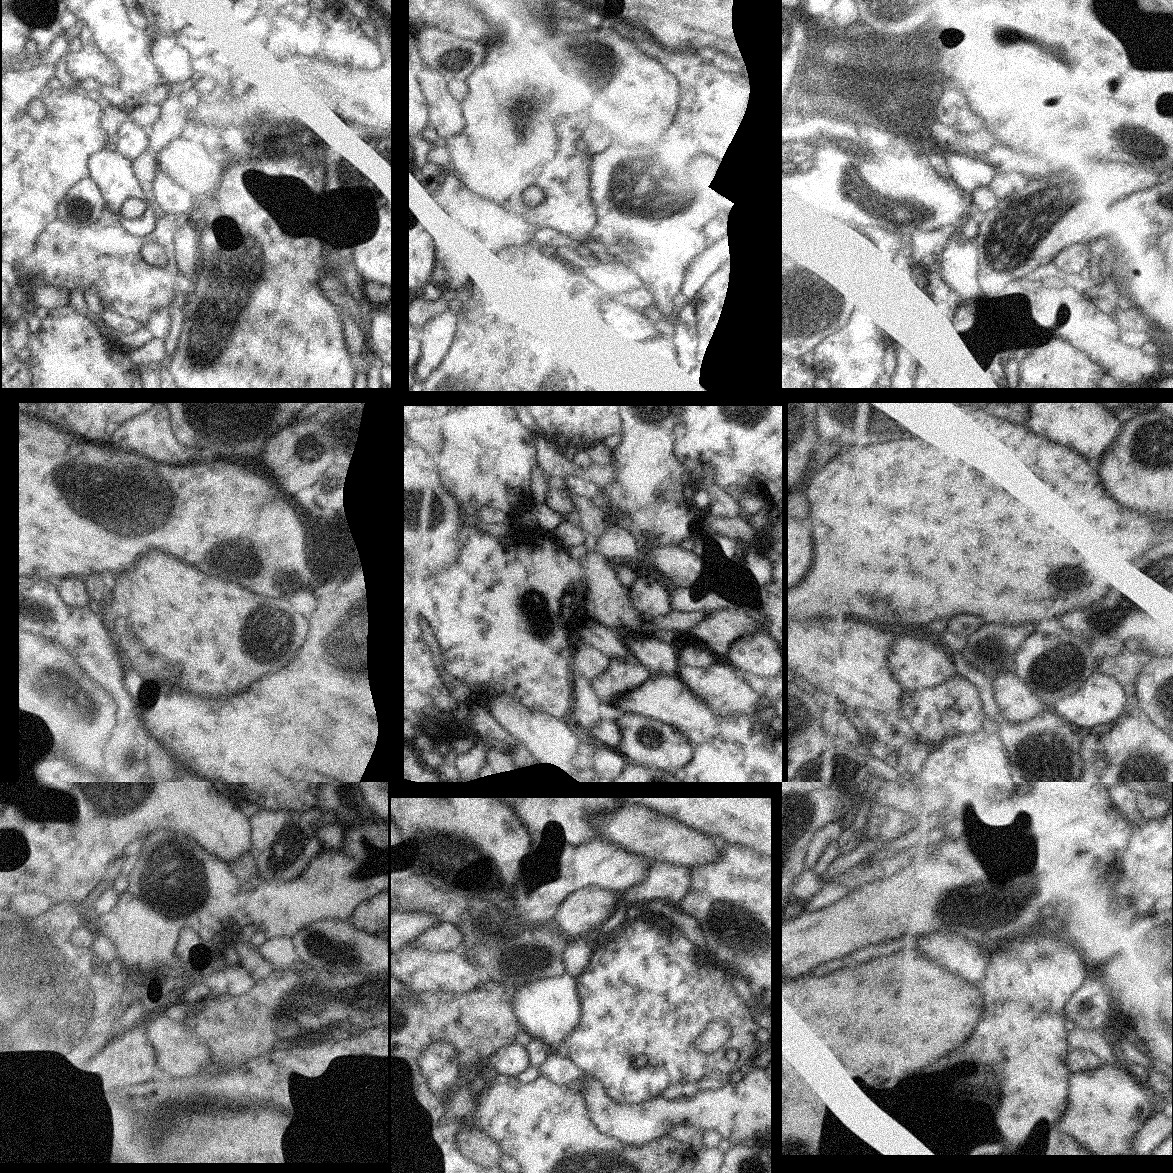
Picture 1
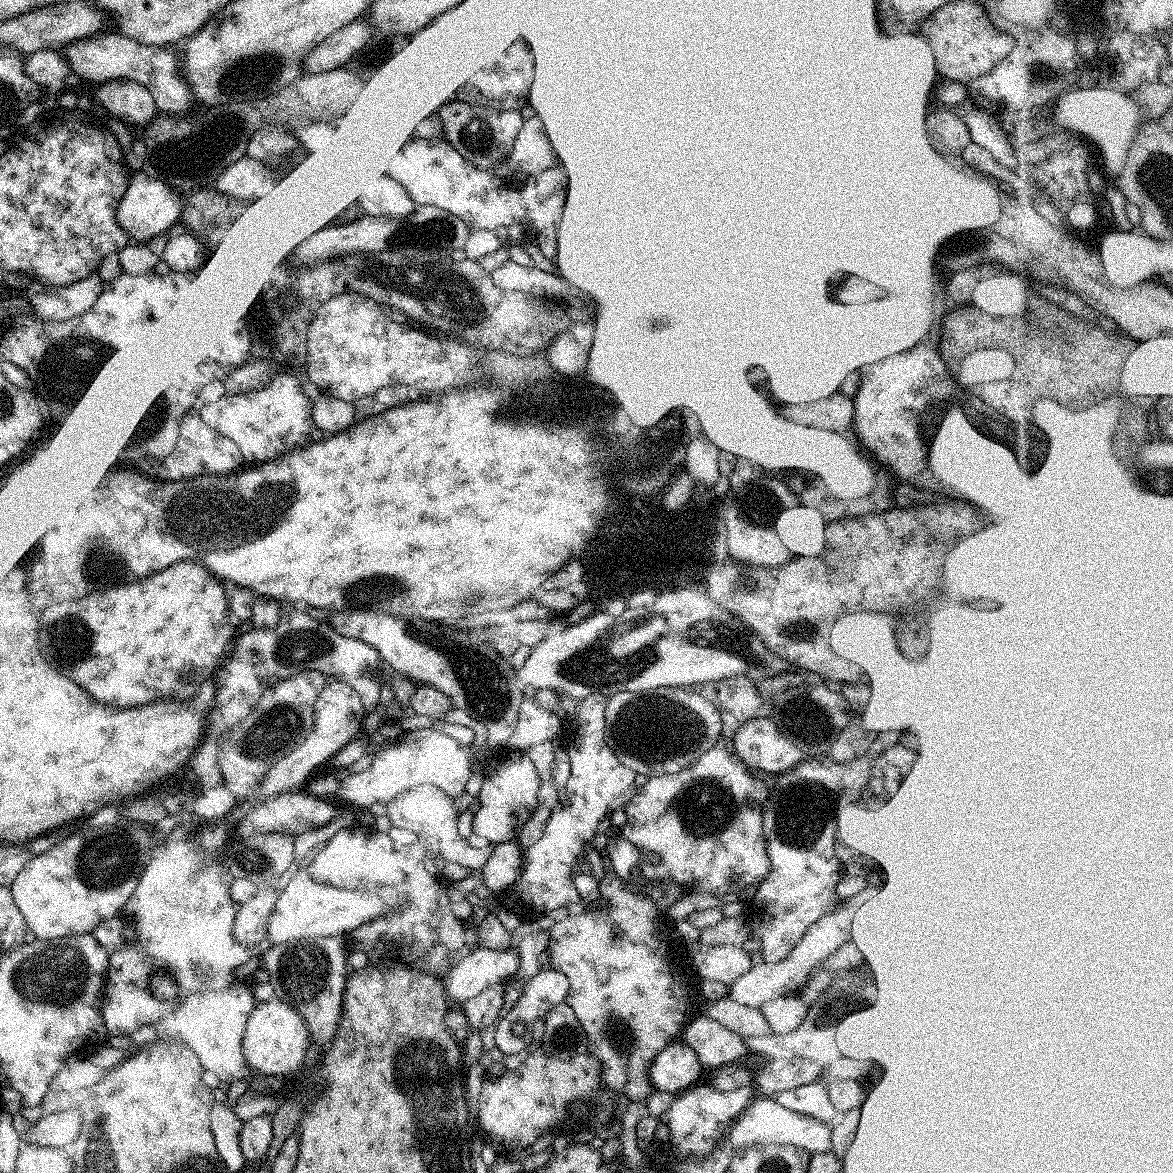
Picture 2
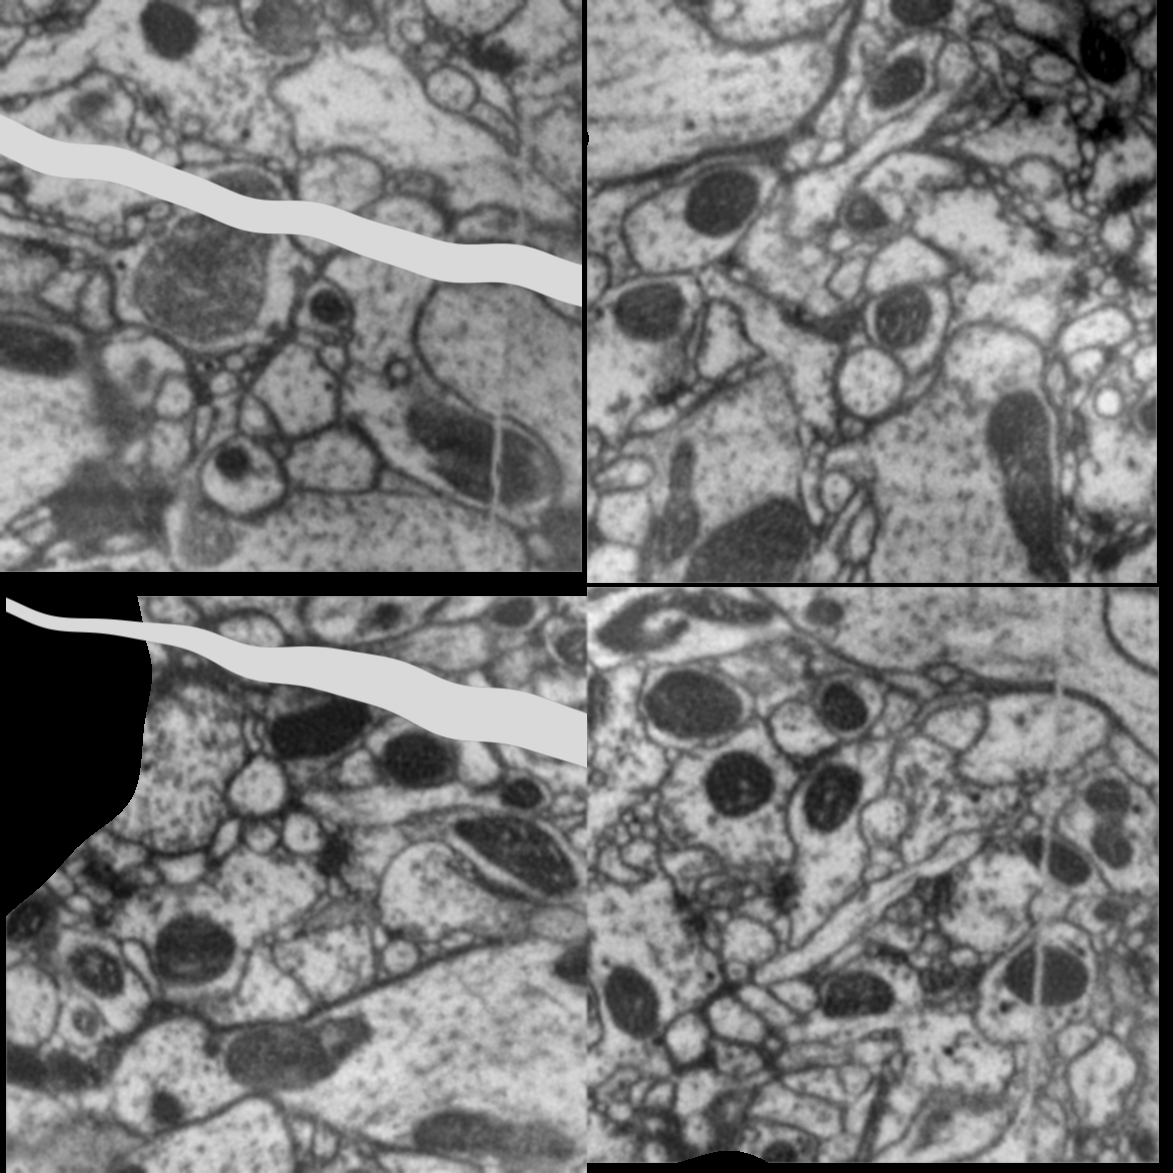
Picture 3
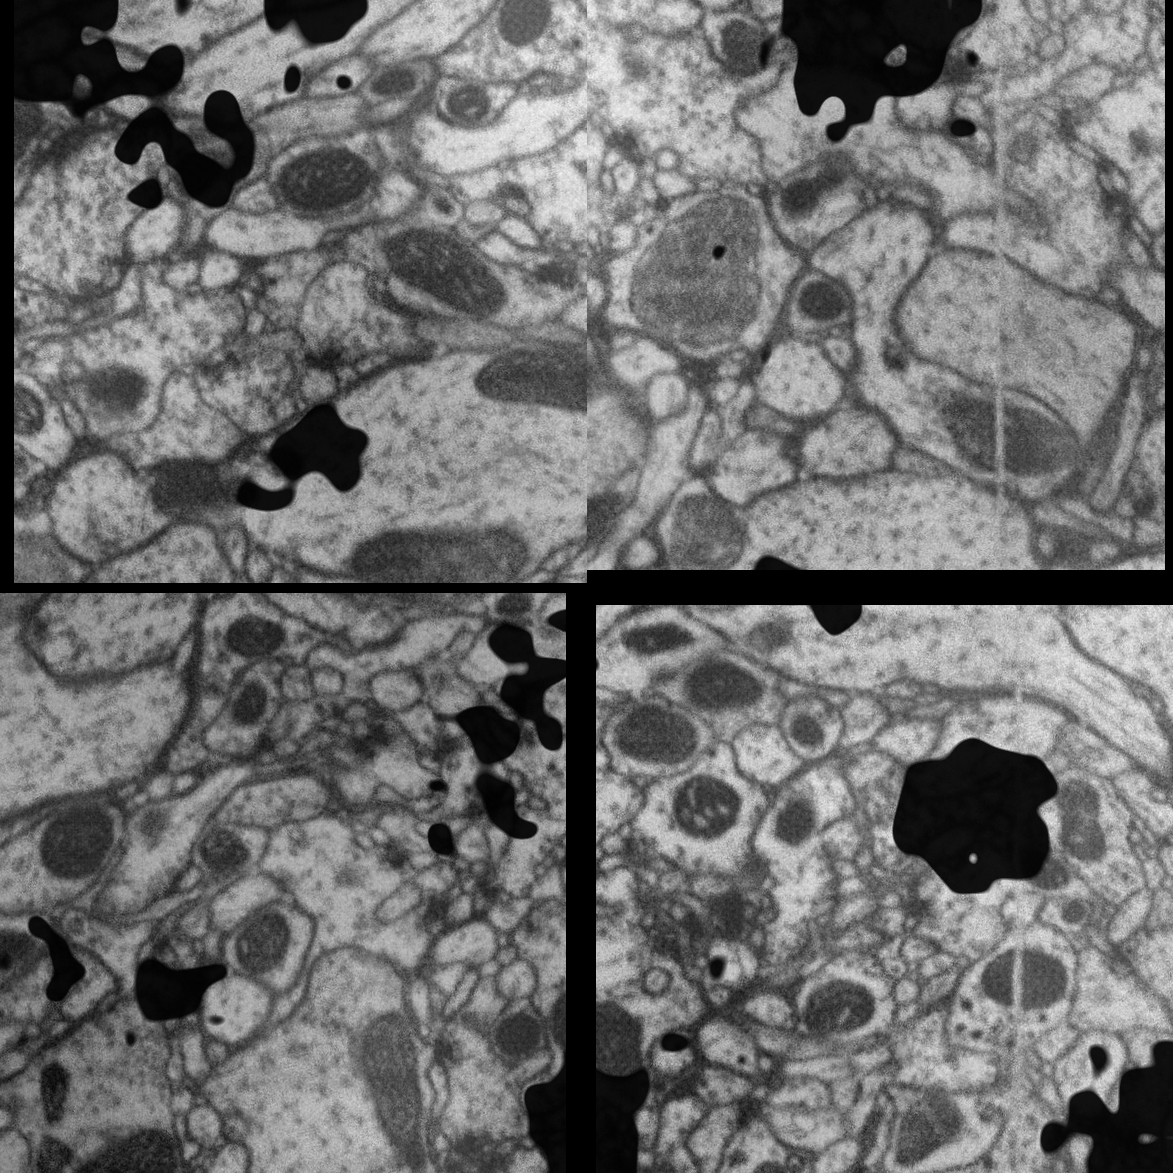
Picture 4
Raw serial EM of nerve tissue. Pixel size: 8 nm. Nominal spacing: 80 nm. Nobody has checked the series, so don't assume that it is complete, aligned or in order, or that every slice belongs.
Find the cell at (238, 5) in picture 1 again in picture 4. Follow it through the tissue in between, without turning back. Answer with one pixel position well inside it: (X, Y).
(399, 821)

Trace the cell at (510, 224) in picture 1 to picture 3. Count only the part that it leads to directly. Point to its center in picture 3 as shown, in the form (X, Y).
(809, 361)

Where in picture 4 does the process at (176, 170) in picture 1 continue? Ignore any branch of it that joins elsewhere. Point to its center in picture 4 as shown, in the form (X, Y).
(474, 941)

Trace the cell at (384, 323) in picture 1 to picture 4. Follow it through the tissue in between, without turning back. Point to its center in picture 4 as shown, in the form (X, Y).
(203, 1123)

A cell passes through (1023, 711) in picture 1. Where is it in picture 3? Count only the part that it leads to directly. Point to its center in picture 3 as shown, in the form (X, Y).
(897, 708)

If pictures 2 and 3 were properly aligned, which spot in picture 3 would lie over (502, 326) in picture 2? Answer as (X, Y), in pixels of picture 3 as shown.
(575, 886)

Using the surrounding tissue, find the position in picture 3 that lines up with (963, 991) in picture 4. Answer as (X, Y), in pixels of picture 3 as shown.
(984, 984)

